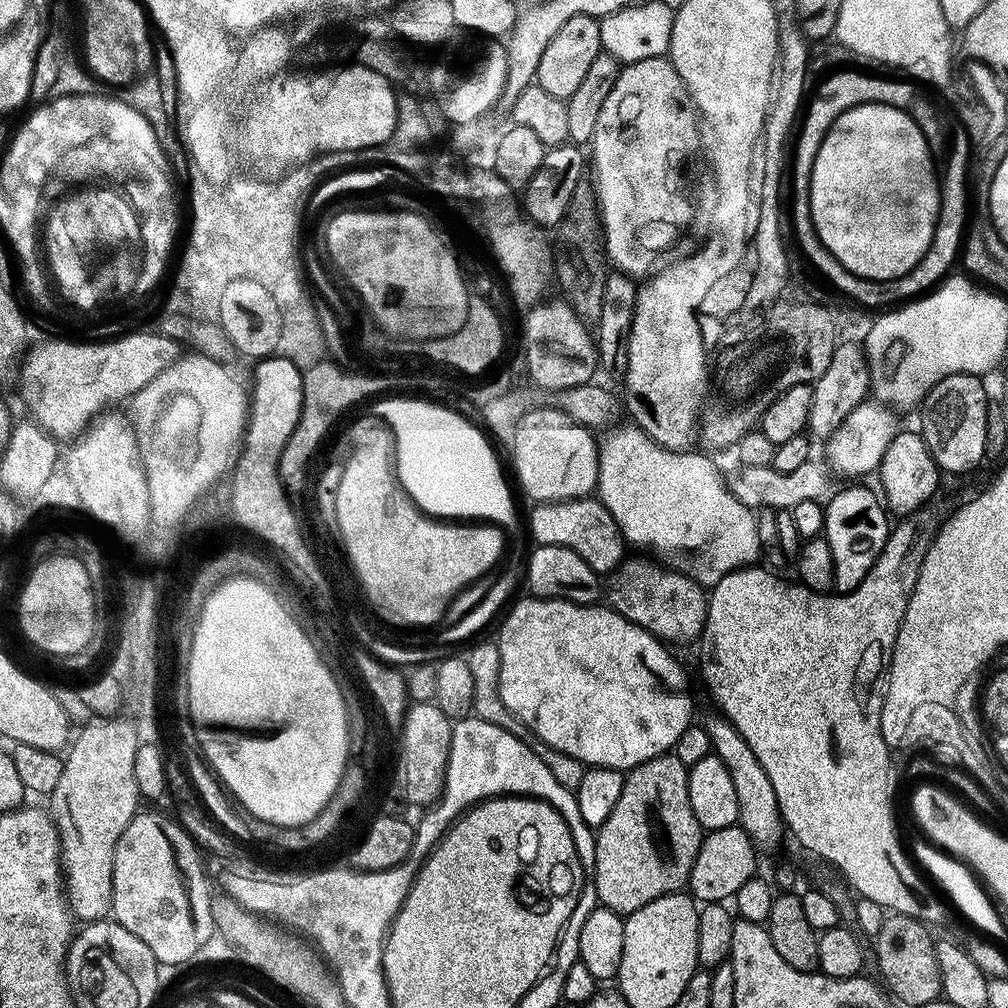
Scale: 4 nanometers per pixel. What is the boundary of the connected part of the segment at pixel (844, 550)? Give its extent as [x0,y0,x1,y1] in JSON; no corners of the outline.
[822,488,890,594]

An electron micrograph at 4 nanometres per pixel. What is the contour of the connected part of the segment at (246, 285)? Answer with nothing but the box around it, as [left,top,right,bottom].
[218,278,283,360]

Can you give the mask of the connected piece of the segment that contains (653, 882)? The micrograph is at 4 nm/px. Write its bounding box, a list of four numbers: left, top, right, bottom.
[590,754,706,918]

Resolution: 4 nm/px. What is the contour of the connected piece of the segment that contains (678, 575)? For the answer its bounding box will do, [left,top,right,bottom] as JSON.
[606,554,709,642]

